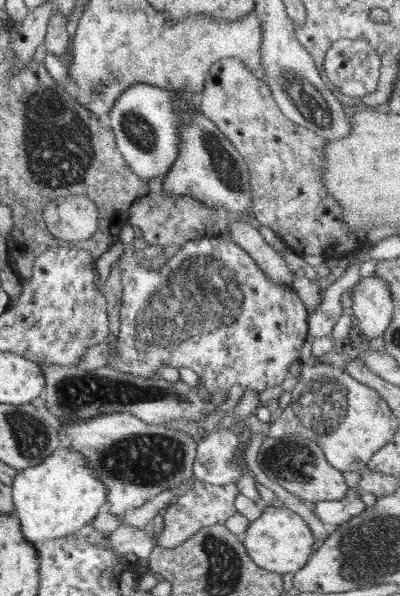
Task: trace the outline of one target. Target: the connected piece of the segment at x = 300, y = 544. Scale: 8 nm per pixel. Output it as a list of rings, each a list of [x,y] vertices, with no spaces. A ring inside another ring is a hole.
[[[268,506],[259,518],[250,522],[242,538],[248,555],[258,566],[282,575],[300,571],[308,563],[315,542],[314,534],[301,516],[289,508],[274,506]]]

